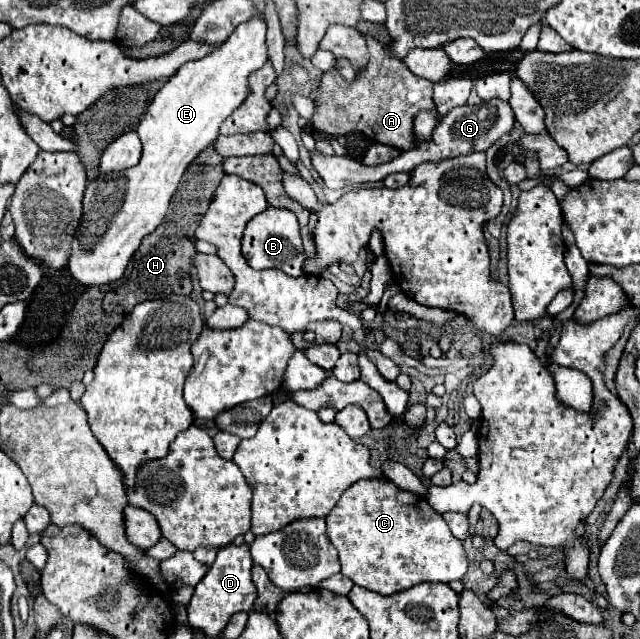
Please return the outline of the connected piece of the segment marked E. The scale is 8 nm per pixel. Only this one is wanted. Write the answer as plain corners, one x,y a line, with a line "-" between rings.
253,16
239,24
209,56
183,64
155,94
137,126
137,134
143,142
139,164
127,172
99,174
87,184
83,216
71,242
67,264
75,282
83,286
103,286
123,276
143,236
163,222
185,168
219,136
221,122
247,98
247,76
269,58
265,30
265,20

